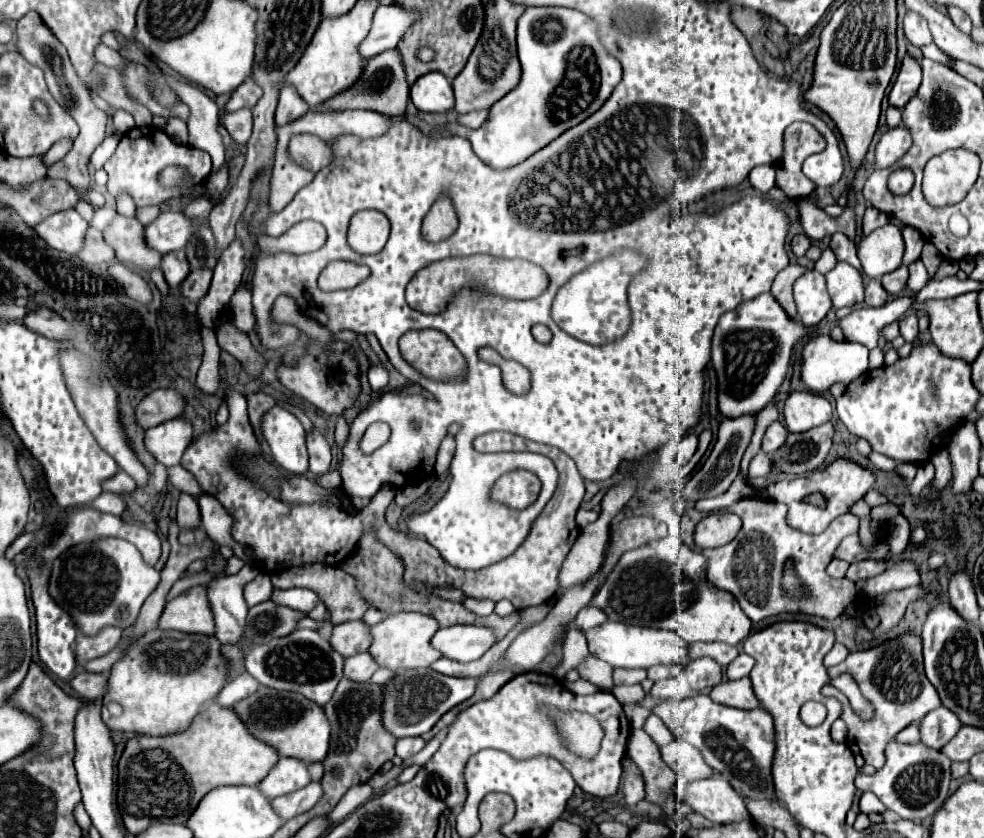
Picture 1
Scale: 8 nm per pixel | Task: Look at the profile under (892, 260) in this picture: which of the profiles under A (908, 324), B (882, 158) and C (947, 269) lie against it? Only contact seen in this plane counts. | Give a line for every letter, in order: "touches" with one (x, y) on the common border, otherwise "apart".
A: apart
B: apart
C: apart

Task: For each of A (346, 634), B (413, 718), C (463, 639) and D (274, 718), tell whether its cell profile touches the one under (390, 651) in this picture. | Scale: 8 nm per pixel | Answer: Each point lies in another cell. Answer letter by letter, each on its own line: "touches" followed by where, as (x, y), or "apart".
A: touches (371, 638)
B: touches (412, 668)
C: touches (433, 645)
D: apart

